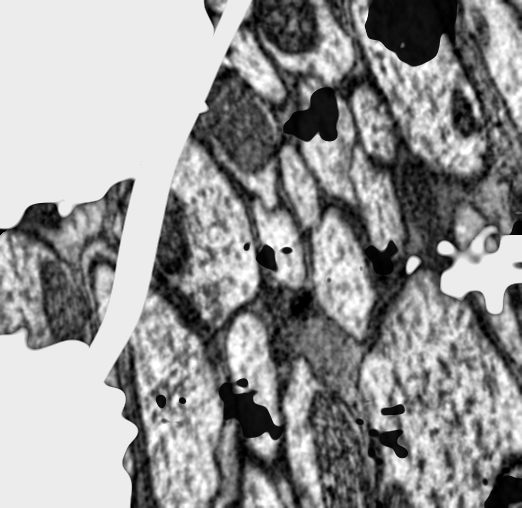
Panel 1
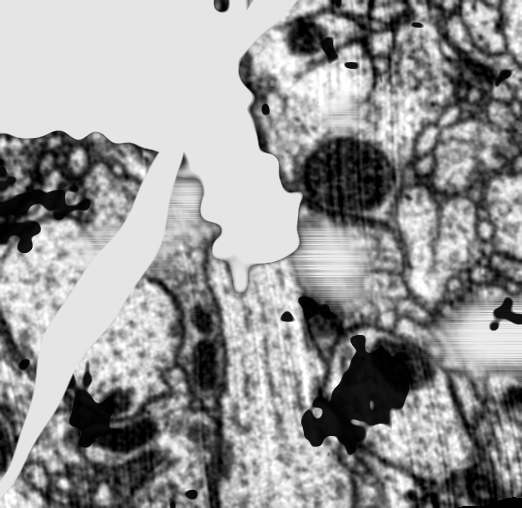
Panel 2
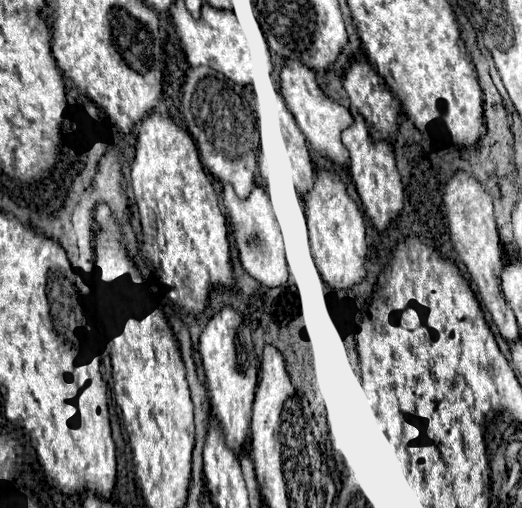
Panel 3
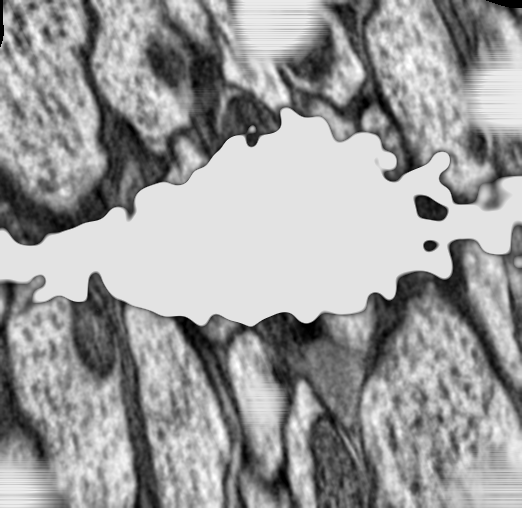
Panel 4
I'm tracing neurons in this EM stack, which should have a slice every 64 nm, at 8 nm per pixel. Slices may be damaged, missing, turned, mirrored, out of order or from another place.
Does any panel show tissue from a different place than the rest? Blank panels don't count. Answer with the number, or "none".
2

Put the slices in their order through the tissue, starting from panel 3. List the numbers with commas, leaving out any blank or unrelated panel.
3, 4, 1

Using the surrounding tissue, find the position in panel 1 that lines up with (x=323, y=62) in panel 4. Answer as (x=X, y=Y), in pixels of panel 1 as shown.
(x=311, y=40)

